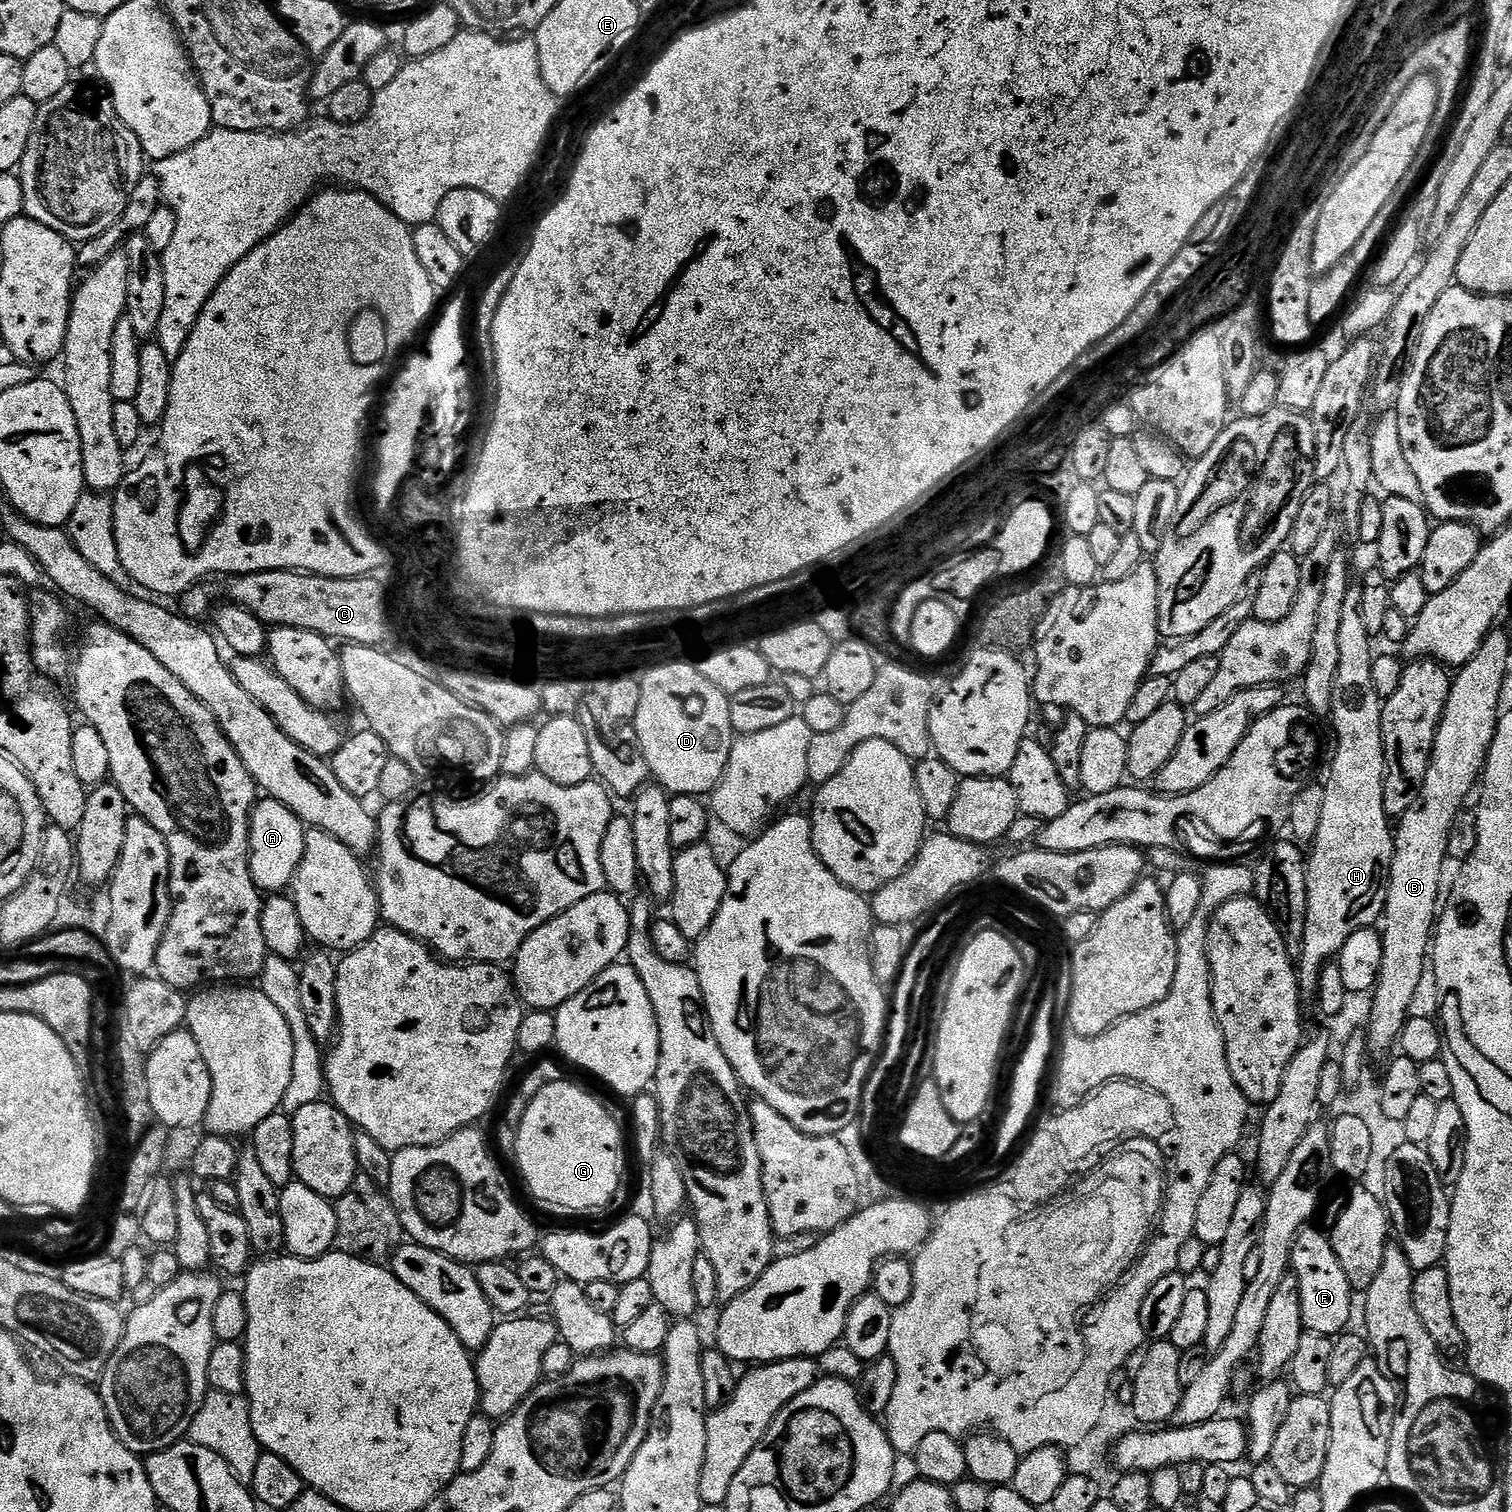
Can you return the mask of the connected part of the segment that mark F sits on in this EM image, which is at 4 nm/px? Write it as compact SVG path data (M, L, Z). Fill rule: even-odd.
M1306 1226L1298 1235L1292 1247L1291 1275L1296 1277L1300 1301L1302 1302L1302 1322L1305 1329L1314 1334L1326 1334L1333 1338L1349 1327L1352 1320L1352 1296L1354 1289L1334 1254L1332 1241L1313 1226Z

